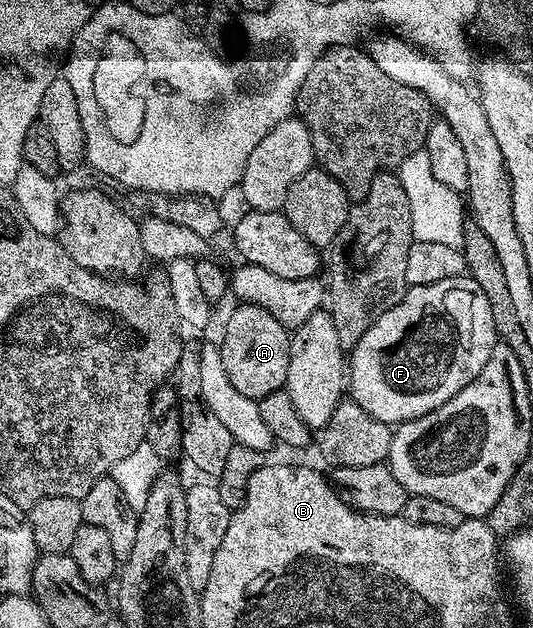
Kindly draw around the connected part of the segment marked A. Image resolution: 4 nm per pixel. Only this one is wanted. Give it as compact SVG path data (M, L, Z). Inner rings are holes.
M243 303L235 306L235 311L226 319L226 332L220 338L222 348L222 360L224 361L224 373L228 373L228 381L239 393L249 399L263 399L268 393L283 390L288 377L288 361L290 360L290 337L291 332L268 309L260 309L251 303Z

